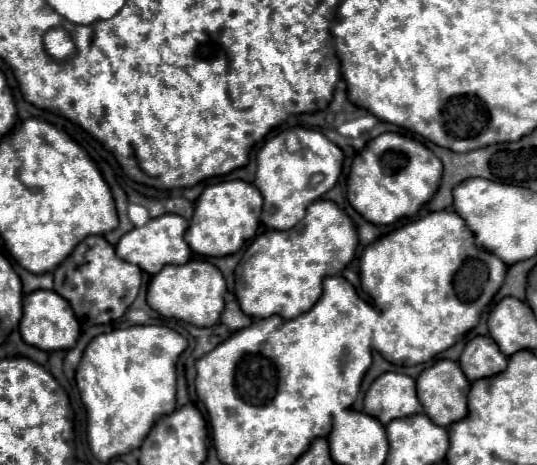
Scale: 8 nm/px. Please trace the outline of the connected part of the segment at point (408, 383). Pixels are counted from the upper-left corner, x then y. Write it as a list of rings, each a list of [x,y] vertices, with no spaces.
[[[397,372],[381,374],[367,390],[363,404],[365,412],[381,420],[381,424],[389,424],[395,418],[423,412],[415,392],[415,380]]]

